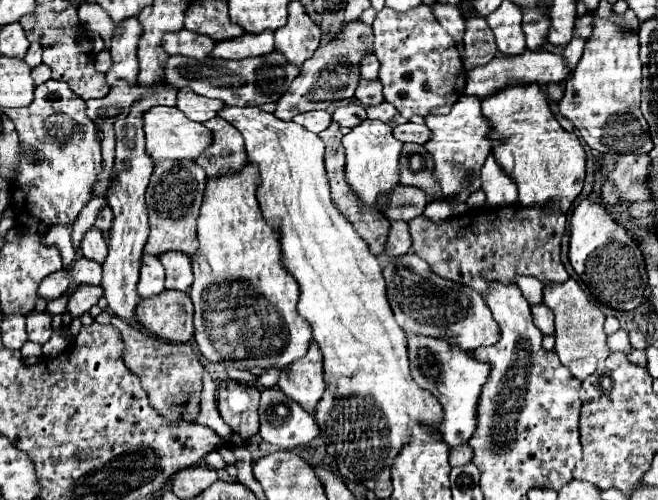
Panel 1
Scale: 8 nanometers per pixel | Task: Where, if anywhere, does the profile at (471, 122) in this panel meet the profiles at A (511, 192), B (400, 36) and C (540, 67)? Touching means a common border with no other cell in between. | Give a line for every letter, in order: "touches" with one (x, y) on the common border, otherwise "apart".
A: touches (481, 169)
B: touches (449, 111)
C: touches (472, 96)

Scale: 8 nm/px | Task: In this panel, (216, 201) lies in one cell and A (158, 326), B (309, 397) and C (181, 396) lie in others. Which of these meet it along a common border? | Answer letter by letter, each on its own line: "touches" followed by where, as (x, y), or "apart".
A: touches (193, 314)
B: touches (301, 357)
C: touches (197, 351)

